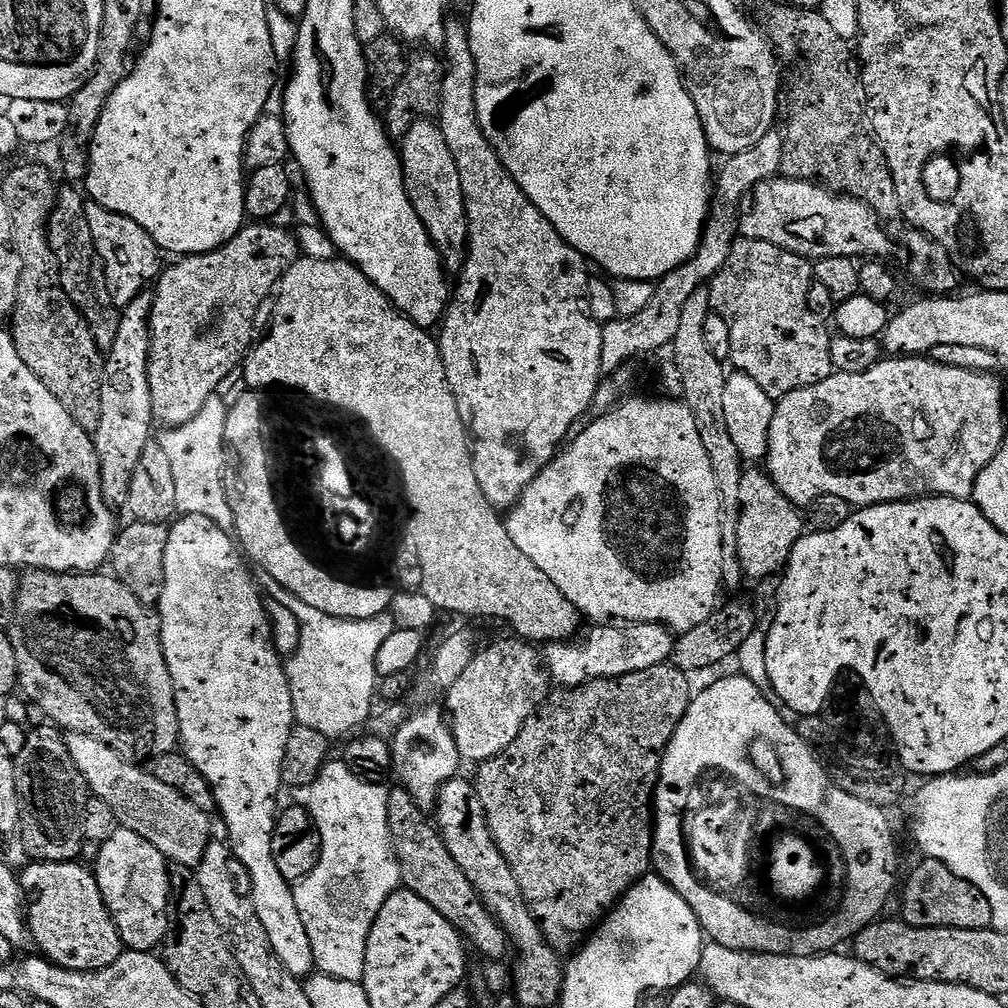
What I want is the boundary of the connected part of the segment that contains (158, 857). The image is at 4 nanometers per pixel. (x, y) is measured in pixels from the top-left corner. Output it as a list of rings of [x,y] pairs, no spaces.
[[[117,827],[110,842],[102,846],[94,861],[94,875],[102,898],[112,911],[114,926],[125,949],[152,952],[159,949],[168,933],[168,869],[169,861],[146,838],[134,830]]]

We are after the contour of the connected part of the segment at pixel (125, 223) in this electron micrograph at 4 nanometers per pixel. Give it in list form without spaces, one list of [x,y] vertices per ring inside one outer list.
[[[86,203],[86,222],[90,222],[90,234],[94,234],[94,246],[104,263],[106,282],[110,286],[110,298],[116,307],[123,310],[127,304],[145,291],[144,288],[153,283],[162,271],[162,253],[160,248],[134,222],[134,218],[126,218],[122,214],[114,214],[114,210],[106,210],[100,204]]]

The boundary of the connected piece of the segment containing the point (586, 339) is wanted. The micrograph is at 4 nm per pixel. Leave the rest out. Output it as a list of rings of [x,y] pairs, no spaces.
[[[455,18],[445,23],[442,56],[446,67],[438,123],[446,146],[450,146],[450,154],[454,154],[458,178],[462,178],[468,219],[468,256],[439,325],[438,343],[450,390],[470,433],[478,486],[482,486],[482,494],[486,494],[490,506],[511,510],[520,501],[520,495],[536,481],[540,471],[556,459],[580,416],[589,415],[602,379],[603,330],[588,313],[589,261],[570,247],[558,230],[550,226],[542,210],[526,198],[518,182],[514,182],[502,166],[478,122],[476,67],[467,23],[460,21],[459,24]]]

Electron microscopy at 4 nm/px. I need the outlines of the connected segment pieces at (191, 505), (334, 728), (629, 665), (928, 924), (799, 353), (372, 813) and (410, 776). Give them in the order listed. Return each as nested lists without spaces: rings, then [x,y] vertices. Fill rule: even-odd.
[[[220,395],[211,396],[206,400],[206,405],[190,420],[176,428],[164,428],[159,431],[156,442],[162,446],[170,466],[173,467],[175,480],[175,506],[179,515],[200,516],[210,518],[215,525],[222,529],[230,530],[234,520],[233,511],[229,500],[226,498],[224,486],[224,460],[226,464],[226,449],[224,446],[226,418],[229,405]]]
[[[260,572],[258,584],[265,597],[282,602],[282,606],[292,611],[302,630],[298,650],[286,660],[295,721],[318,730],[332,740],[359,725],[365,725],[369,718],[364,715],[364,708],[373,711],[374,697],[378,692],[378,646],[382,646],[382,642],[386,642],[386,638],[390,638],[390,634],[397,629],[391,616],[385,614],[365,620],[336,620],[291,596],[285,588],[278,586],[278,582],[274,582],[274,578],[270,578],[270,574]]]
[[[624,622],[619,626],[593,628],[596,629],[589,636],[581,635],[567,642],[553,642],[543,649],[542,659],[546,671],[555,683],[557,680],[560,688],[576,688],[588,680],[614,678],[622,674],[634,674],[638,670],[650,670],[650,666],[666,664],[672,659],[674,636],[663,624]]]
[[[921,859],[921,864],[908,876],[904,884],[904,897],[900,900],[899,915],[915,928],[957,928],[958,930],[982,930],[992,927],[992,911],[990,902],[986,902],[986,894],[978,890],[966,878],[958,878],[950,866],[946,866],[937,860]]]
[[[740,238],[730,250],[726,266],[718,270],[708,288],[713,312],[726,318],[726,326],[730,326],[731,367],[754,378],[754,382],[758,382],[758,386],[762,386],[762,390],[766,390],[773,401],[782,399],[794,390],[814,386],[830,378],[834,371],[830,362],[832,336],[824,329],[825,321],[815,316],[808,305],[813,279],[814,264],[808,257],[799,256],[770,242]]]
[[[347,766],[332,767],[325,767],[306,789],[306,807],[320,831],[320,861],[310,874],[295,881],[292,893],[294,902],[298,902],[298,914],[302,914],[302,926],[306,926],[306,934],[310,934],[316,968],[326,976],[342,978],[346,982],[361,982],[366,970],[366,942],[370,938],[370,930],[382,906],[401,887],[400,871],[386,818],[388,788],[383,783],[355,776]]]
[[[418,709],[416,715],[405,715],[400,729],[391,737],[392,771],[395,779],[425,810],[435,809],[440,788],[457,775],[462,767],[460,751],[452,737],[452,729],[443,711]]]

